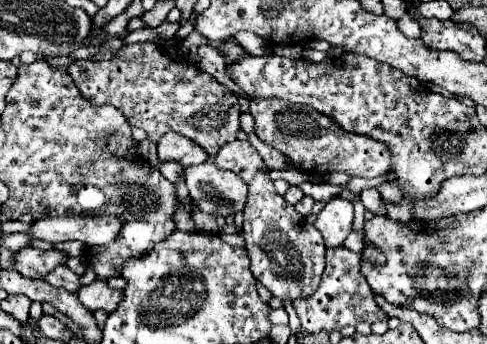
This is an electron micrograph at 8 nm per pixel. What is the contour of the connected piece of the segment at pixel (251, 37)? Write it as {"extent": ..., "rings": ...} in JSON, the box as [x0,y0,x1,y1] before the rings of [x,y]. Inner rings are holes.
{"extent":[234,31,271,56],"rings":[[[239,31],[234,36],[234,39],[236,42],[240,43],[240,45],[242,45],[245,51],[250,55],[262,56],[271,53],[265,40],[252,32]]]}

